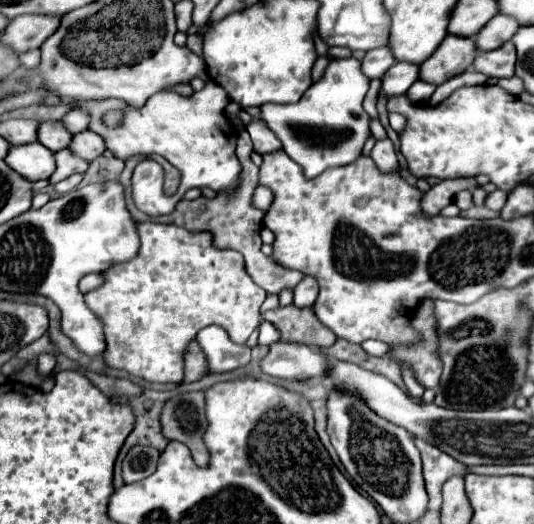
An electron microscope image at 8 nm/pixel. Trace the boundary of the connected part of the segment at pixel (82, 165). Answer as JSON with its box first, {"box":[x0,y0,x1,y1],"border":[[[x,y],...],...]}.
{"box":[49,148,89,184],"border":[[[63,148],[55,154],[55,160],[57,160],[57,170],[53,172],[53,176],[49,178],[51,184],[57,184],[61,180],[65,180],[67,176],[75,174],[75,172],[85,172],[89,162],[87,160],[79,160],[79,156],[75,156],[69,148]]]}

